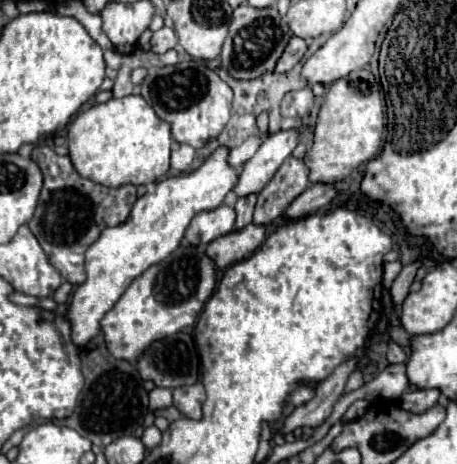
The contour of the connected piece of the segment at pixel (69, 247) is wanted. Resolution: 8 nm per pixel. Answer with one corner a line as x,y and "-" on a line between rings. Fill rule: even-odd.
37,145
31,151
31,157
43,171
43,189
37,211
27,225
61,277
71,285
81,285
85,281
87,247
101,235
105,227
119,225
129,217
129,211
137,199
137,187
121,185
113,189
91,179
83,179
75,171
69,155
57,155
45,145

